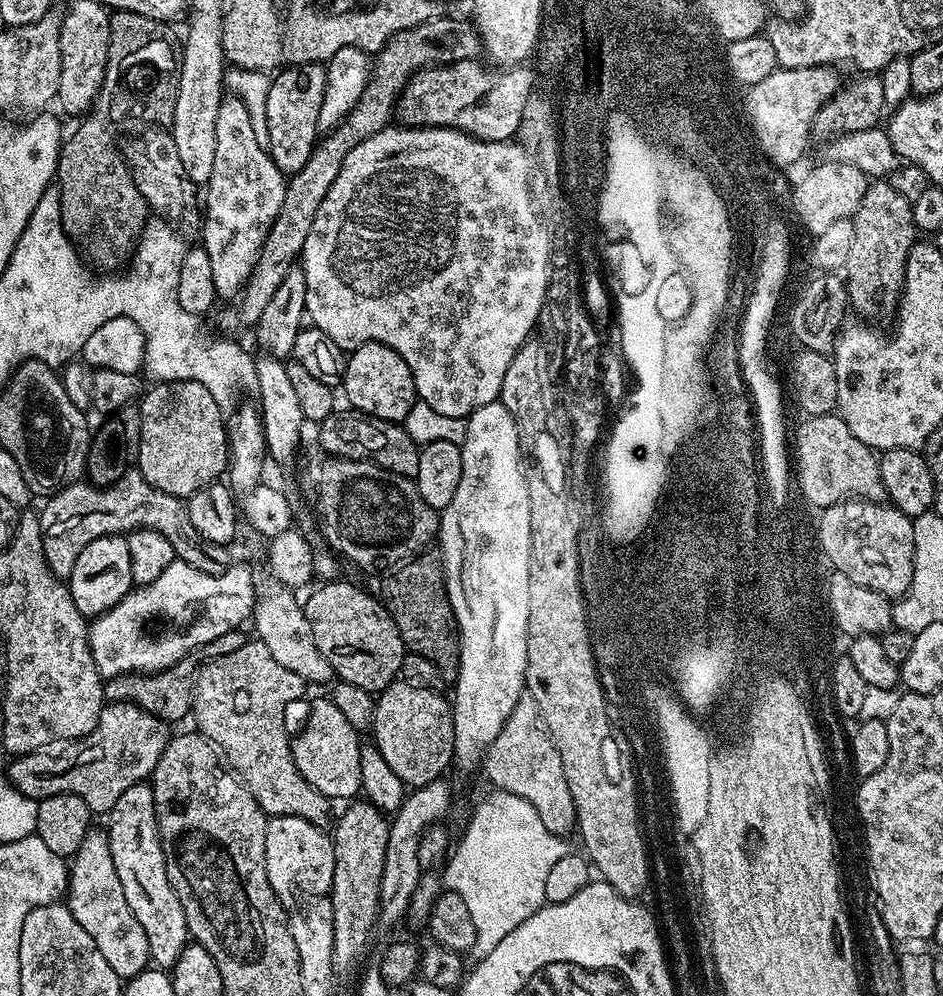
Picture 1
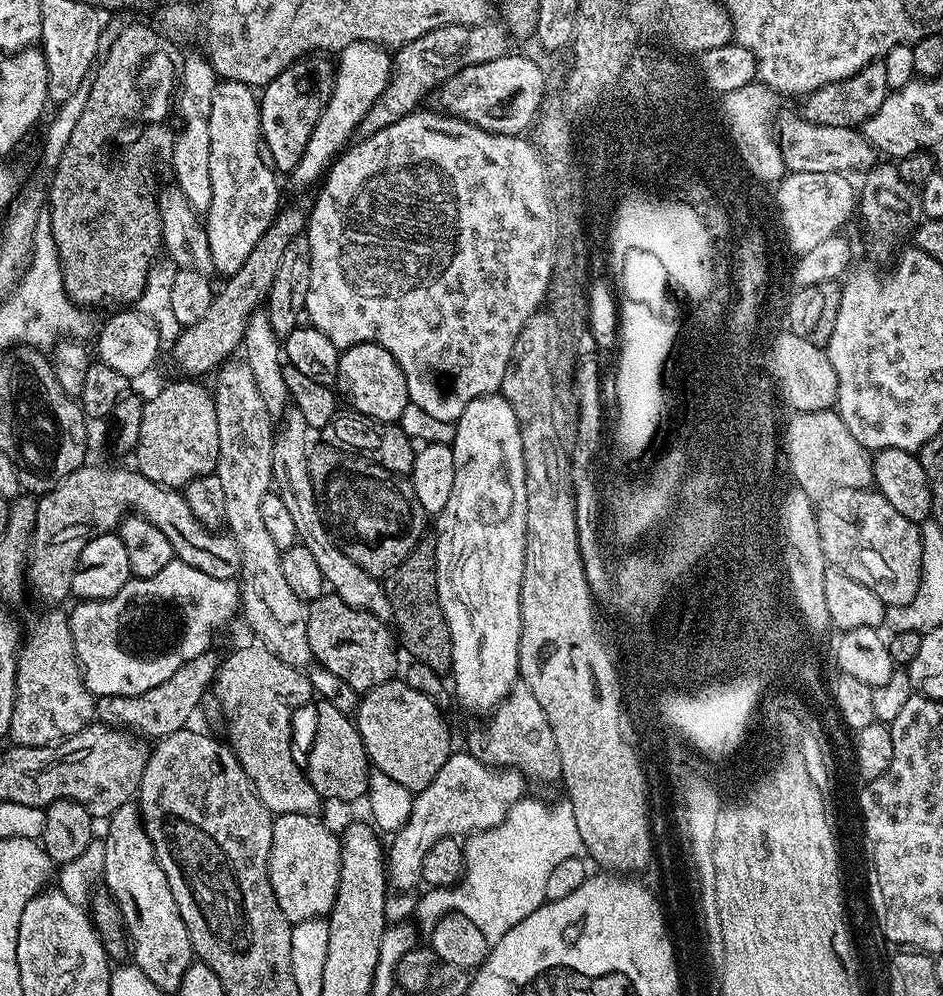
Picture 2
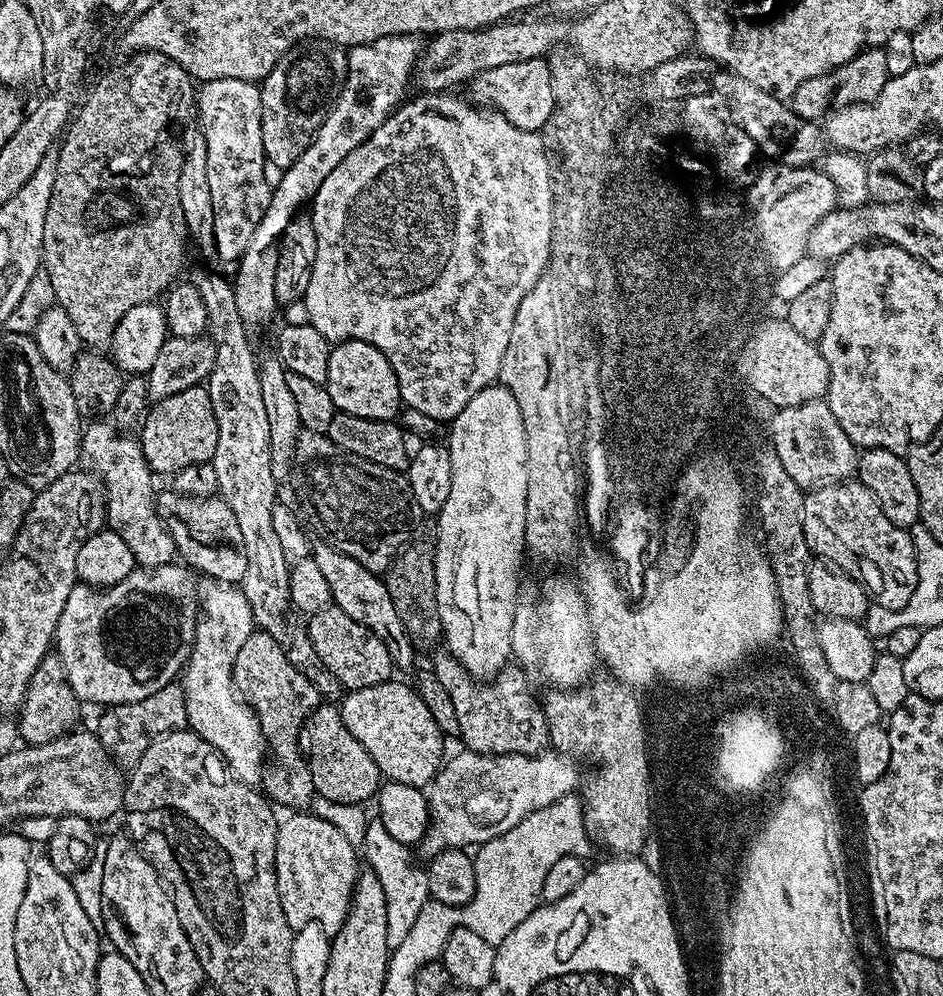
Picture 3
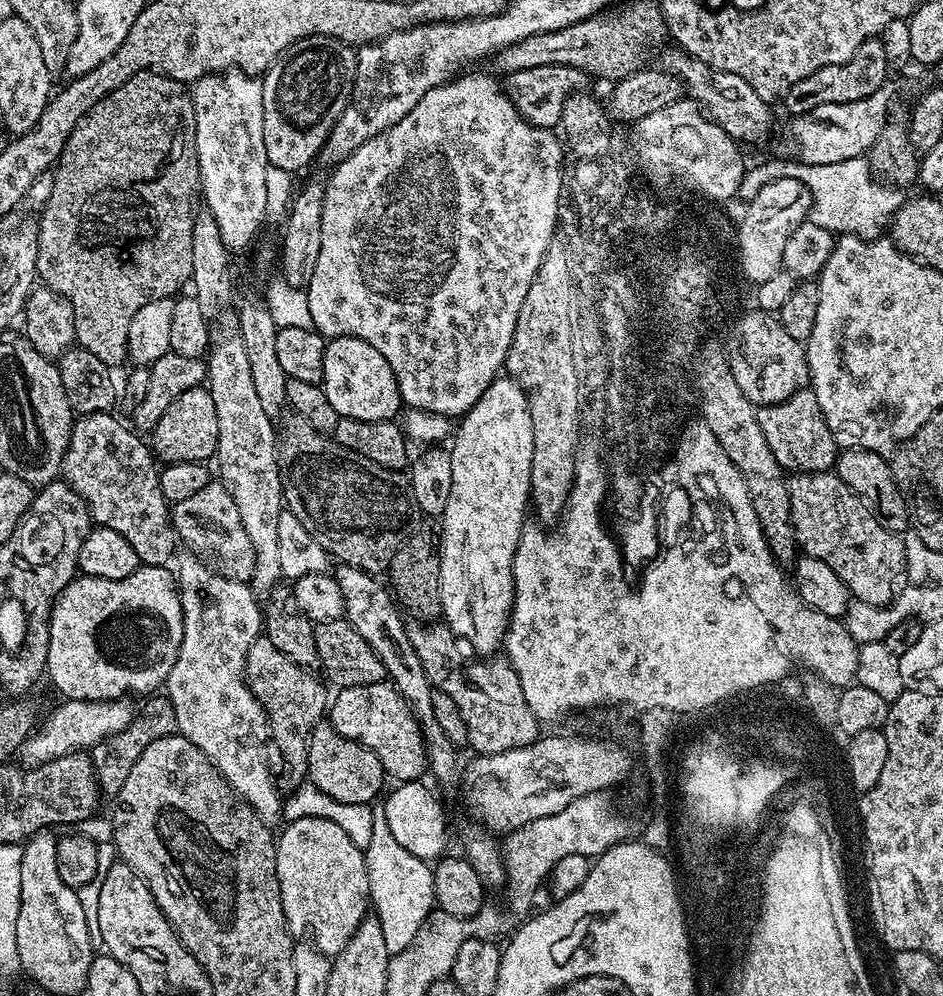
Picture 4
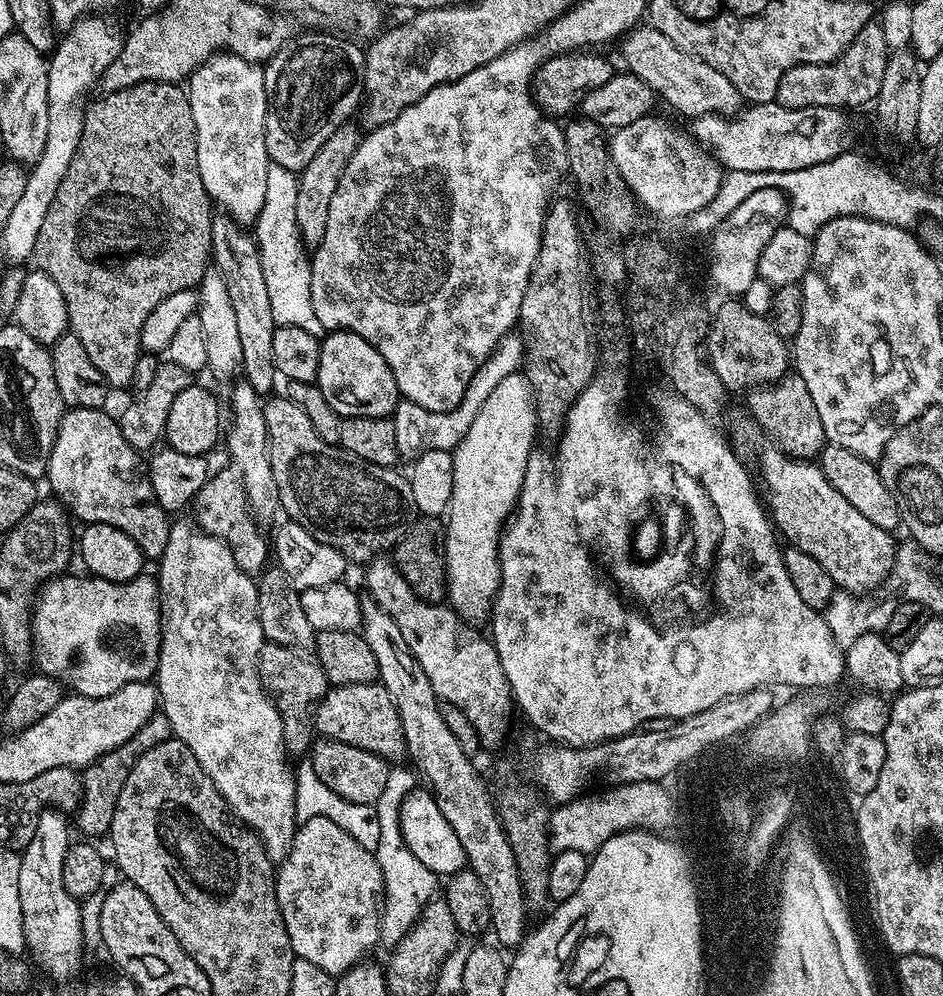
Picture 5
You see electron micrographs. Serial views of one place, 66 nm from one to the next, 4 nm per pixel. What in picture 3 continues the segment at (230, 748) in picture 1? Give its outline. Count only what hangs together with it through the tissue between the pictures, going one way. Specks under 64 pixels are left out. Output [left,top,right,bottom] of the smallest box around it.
[232,630,322,810]

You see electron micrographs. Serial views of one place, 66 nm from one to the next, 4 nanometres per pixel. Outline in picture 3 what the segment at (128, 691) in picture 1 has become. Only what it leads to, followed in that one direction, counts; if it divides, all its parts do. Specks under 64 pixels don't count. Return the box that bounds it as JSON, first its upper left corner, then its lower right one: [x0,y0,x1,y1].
[94,682,188,770]

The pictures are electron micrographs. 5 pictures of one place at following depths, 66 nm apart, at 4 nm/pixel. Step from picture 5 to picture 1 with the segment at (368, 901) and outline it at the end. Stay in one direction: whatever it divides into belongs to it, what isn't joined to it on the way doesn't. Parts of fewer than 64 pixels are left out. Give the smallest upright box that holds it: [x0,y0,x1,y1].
[266,816,334,906]

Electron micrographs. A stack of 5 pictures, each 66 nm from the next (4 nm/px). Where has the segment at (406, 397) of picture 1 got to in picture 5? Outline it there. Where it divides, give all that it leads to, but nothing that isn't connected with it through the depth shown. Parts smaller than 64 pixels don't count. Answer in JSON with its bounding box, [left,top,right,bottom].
[316,330,402,418]

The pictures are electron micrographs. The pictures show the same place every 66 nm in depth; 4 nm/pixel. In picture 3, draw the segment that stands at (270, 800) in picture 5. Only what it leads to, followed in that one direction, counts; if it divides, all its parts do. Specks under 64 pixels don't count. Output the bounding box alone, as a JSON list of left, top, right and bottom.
[182,580,266,785]

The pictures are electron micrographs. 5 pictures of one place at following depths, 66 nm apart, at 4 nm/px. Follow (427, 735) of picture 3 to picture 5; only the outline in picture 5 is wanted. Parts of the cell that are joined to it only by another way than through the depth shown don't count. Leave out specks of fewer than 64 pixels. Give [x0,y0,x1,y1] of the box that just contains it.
[314,682,406,762]

